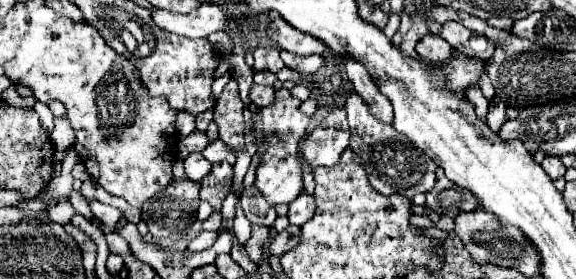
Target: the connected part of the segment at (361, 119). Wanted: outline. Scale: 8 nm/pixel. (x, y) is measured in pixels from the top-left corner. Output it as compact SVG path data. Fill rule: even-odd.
M355 91L347 93L345 111L347 111L349 127L351 127L349 147L357 155L361 155L373 189L377 189L383 195L397 193L397 195L405 195L405 197L413 197L417 193L427 193L433 189L435 169L437 169L433 159L429 159L425 153L417 151L417 147L413 147L413 143L405 135L395 131L391 125L385 125L379 119L375 119L369 113L367 103Z

